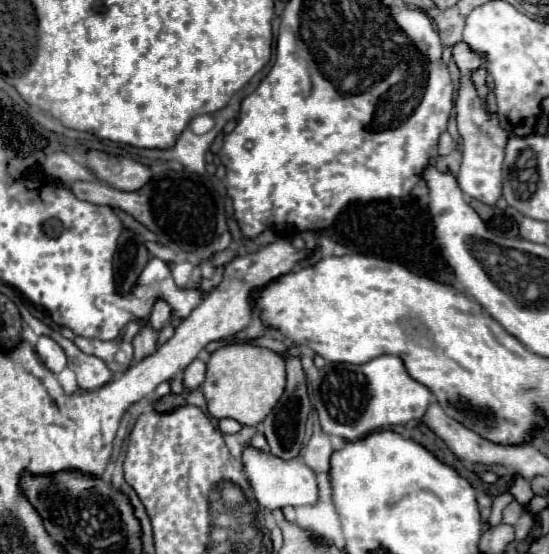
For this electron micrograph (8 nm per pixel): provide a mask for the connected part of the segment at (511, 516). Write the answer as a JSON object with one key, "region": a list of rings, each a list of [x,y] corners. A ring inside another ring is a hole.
{"region":[[[512,502],[512,504],[508,504],[508,506],[504,508],[504,512],[502,512],[502,522],[514,526],[522,514],[524,514],[522,506],[520,506],[518,502]]]}

